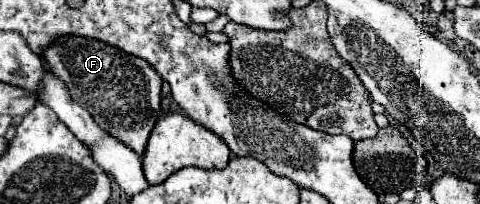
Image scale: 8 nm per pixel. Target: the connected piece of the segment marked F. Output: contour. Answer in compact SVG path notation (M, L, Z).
M59 37L45 53L47 65L61 77L71 97L95 117L95 123L111 137L123 141L137 155L143 155L147 139L161 113L161 77L147 61L123 53L87 37Z

